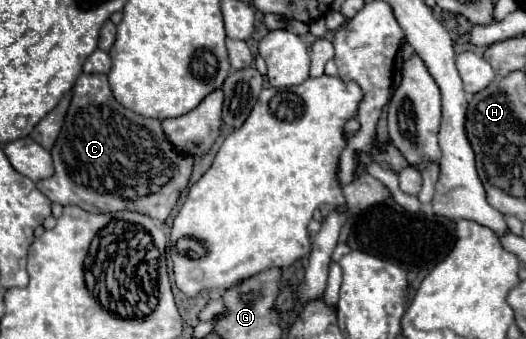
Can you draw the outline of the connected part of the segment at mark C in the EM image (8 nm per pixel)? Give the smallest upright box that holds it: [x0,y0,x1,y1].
[36,73,196,223]

